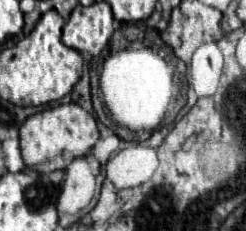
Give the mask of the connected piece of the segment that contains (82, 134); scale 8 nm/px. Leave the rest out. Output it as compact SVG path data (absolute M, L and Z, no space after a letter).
M76 103L58 105L46 111L40 111L26 119L20 129L20 149L28 169L48 175L52 171L64 169L72 159L84 157L100 139L100 131L96 119Z

